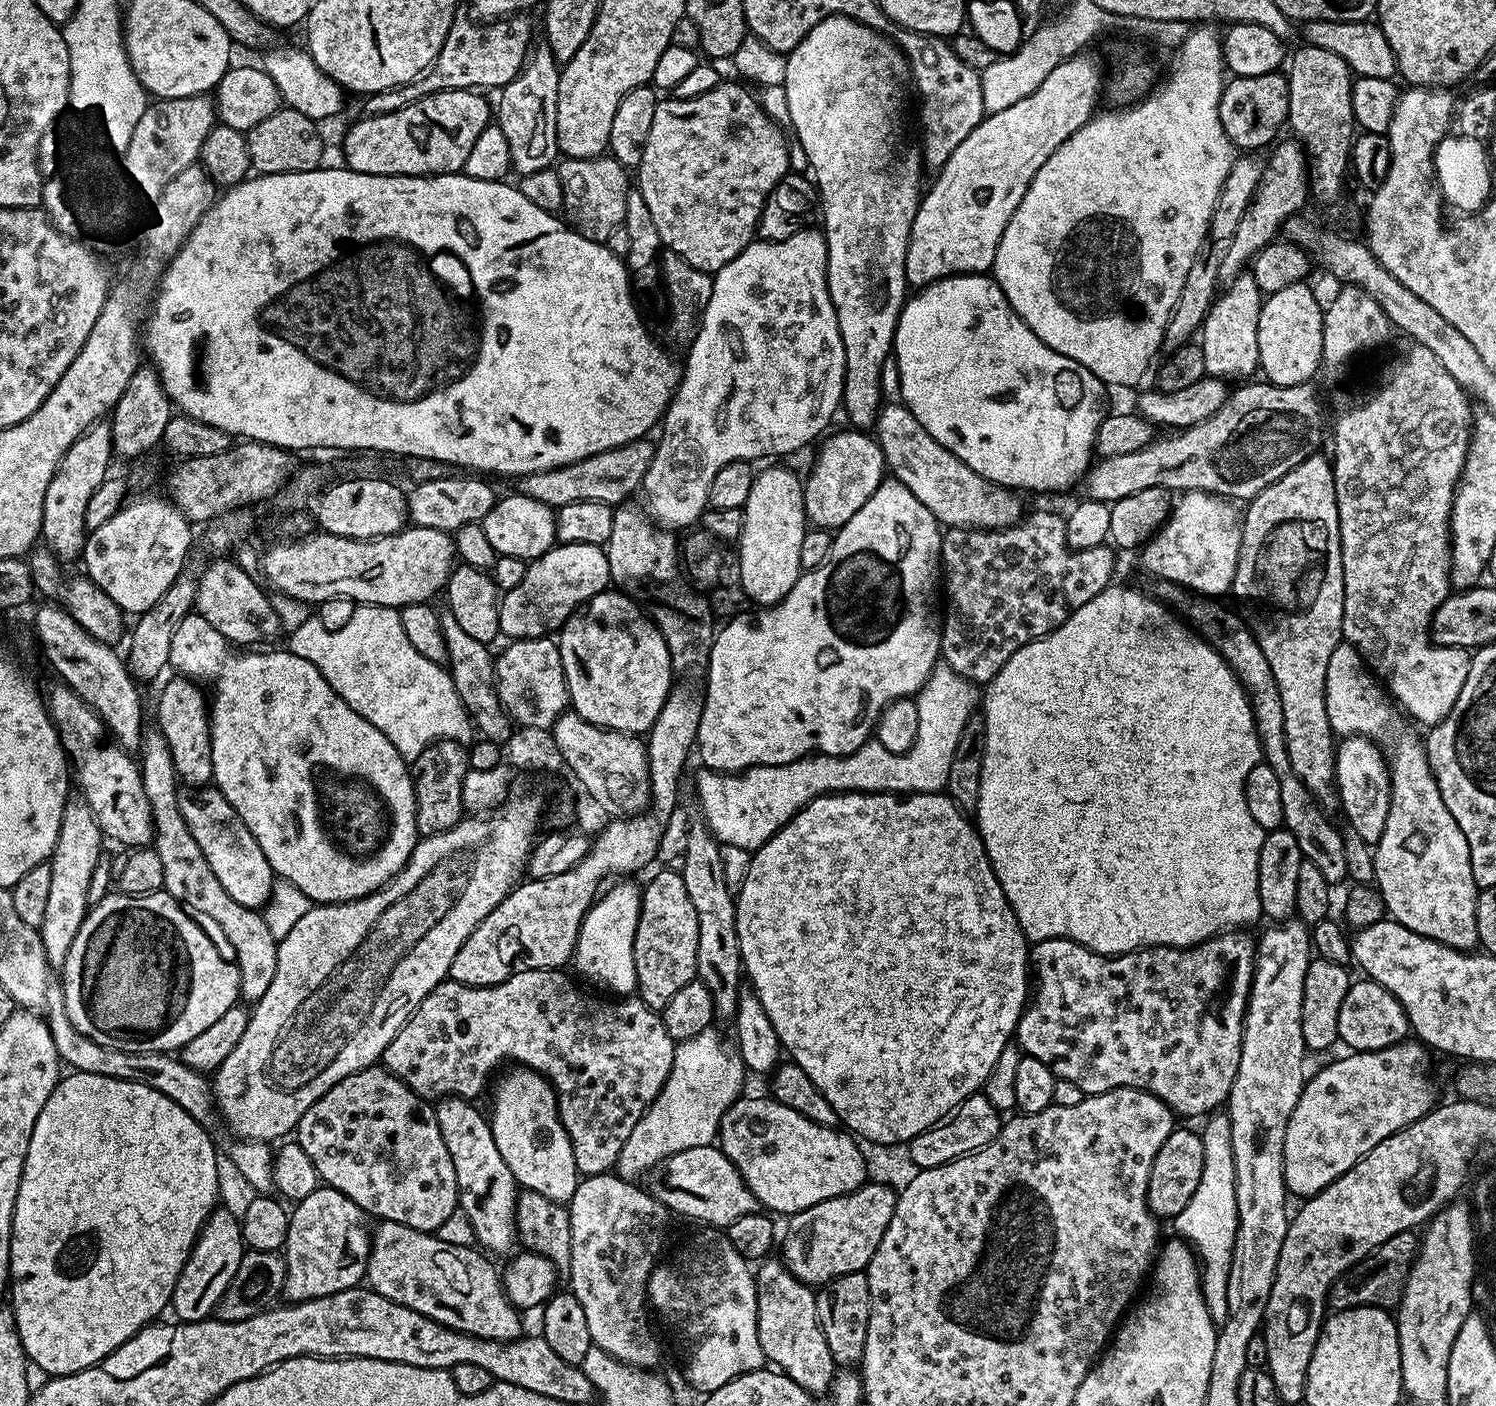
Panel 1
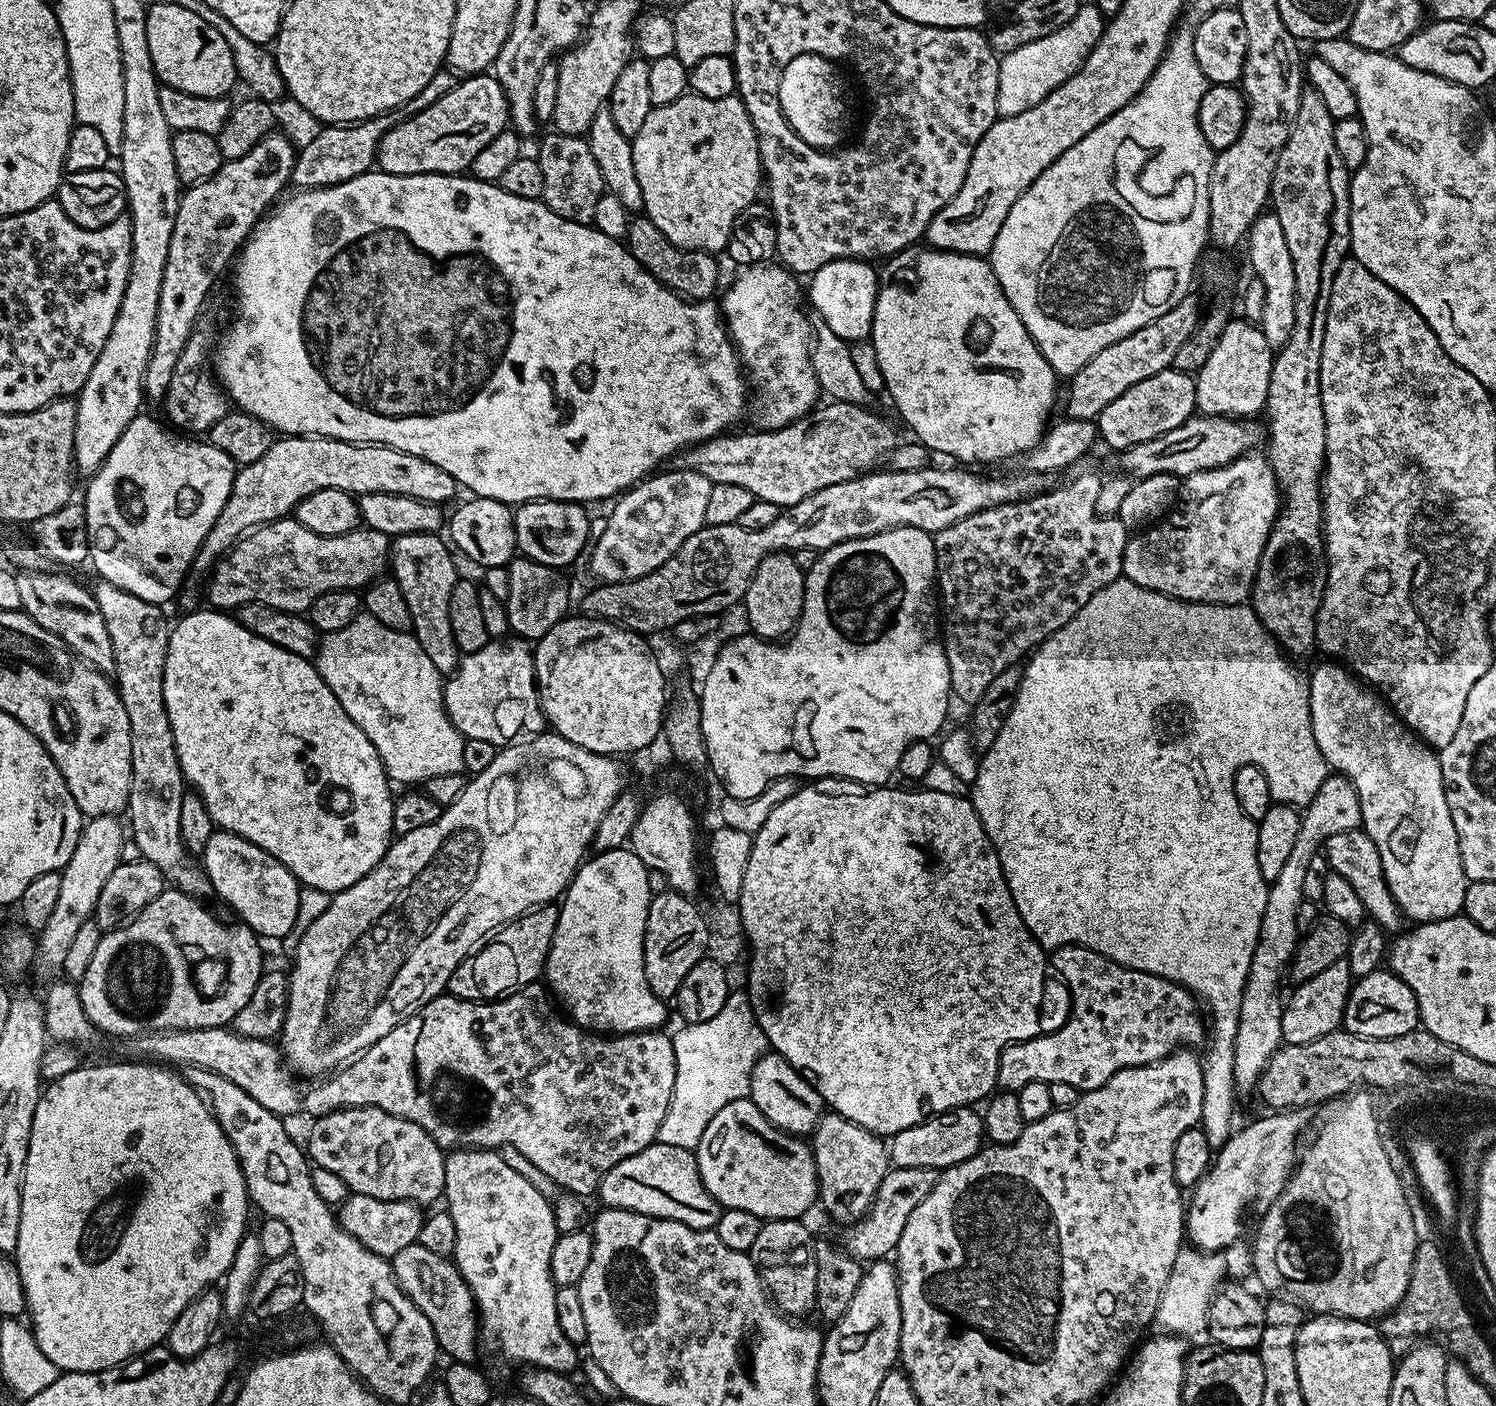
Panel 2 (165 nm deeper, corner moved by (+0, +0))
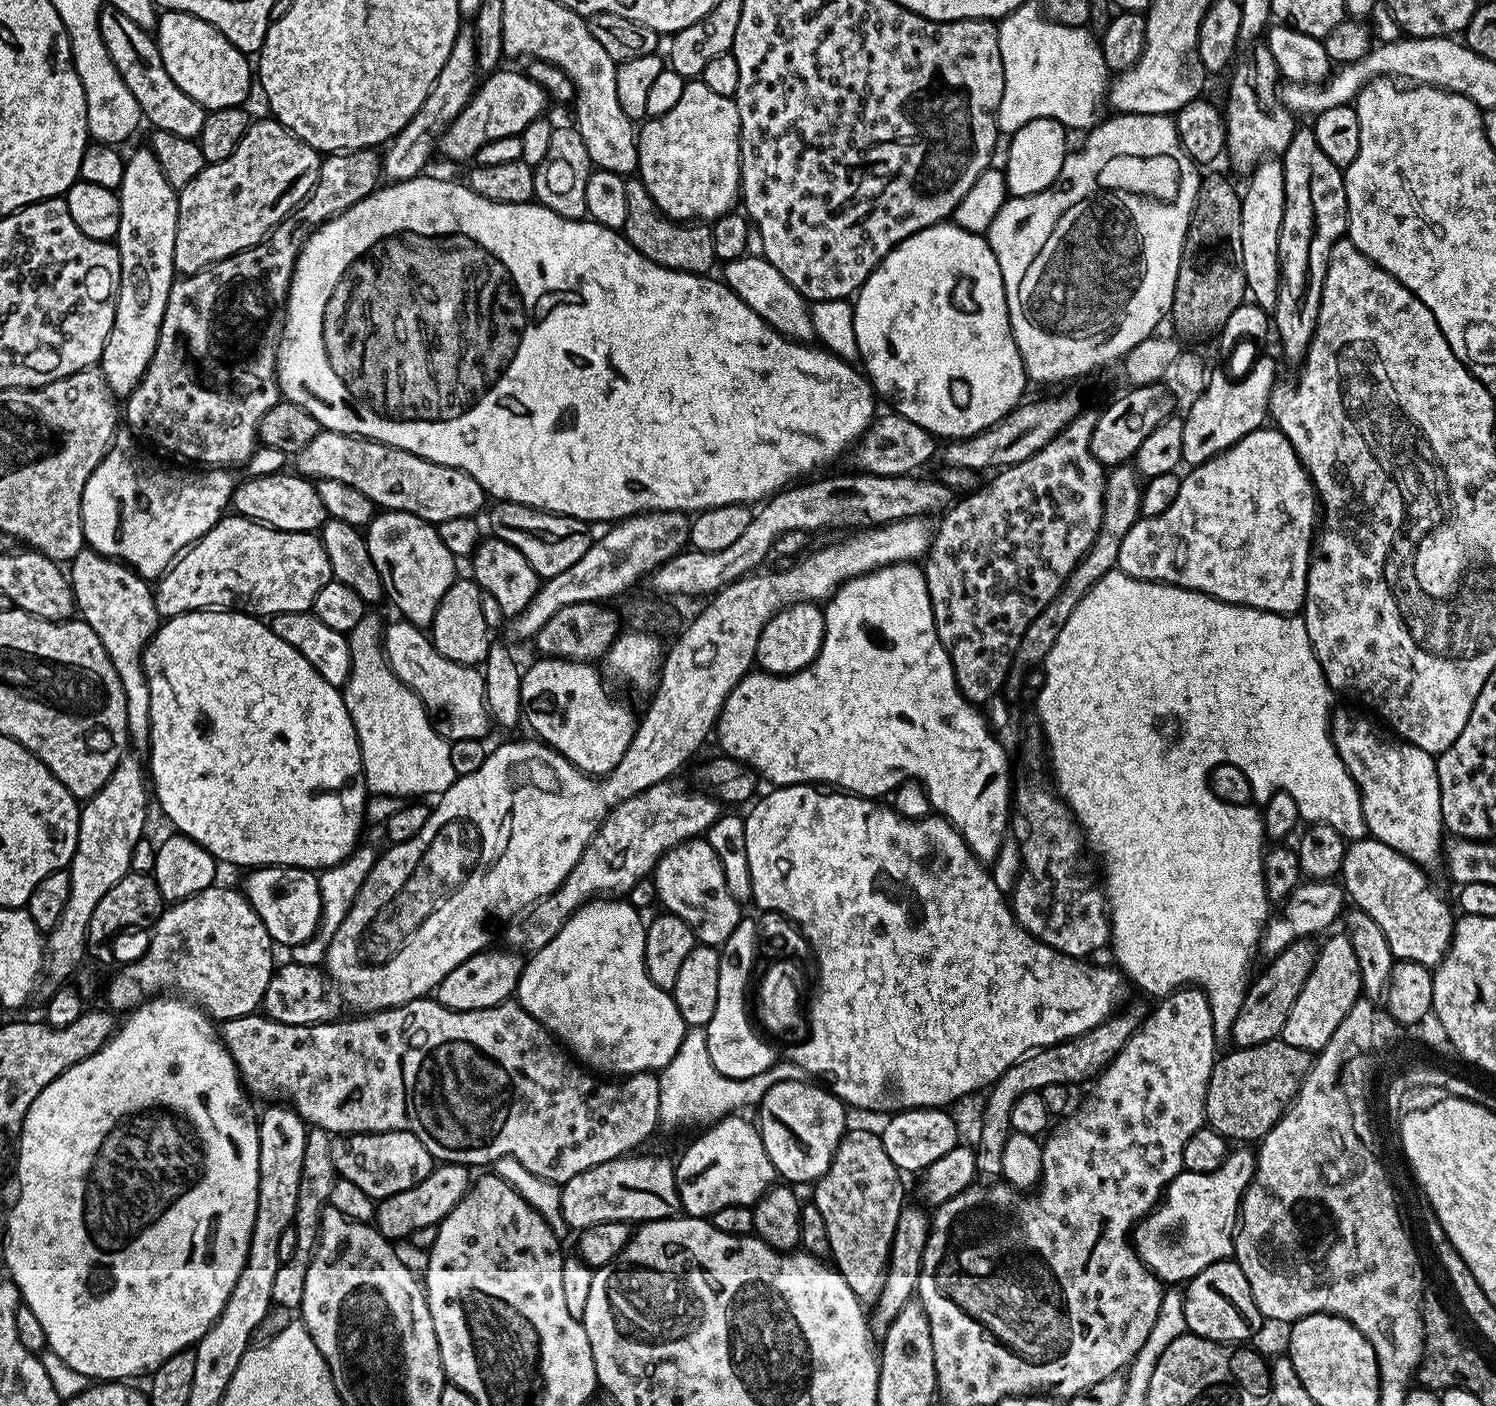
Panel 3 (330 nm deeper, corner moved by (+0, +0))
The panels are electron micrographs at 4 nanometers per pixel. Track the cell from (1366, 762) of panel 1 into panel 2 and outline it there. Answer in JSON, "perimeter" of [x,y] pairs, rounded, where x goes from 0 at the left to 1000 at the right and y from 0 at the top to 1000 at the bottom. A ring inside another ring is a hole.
{"perimeter":[[[888,550],[884,556],[881,565],[877,568],[877,571],[871,575],[868,599],[865,599],[861,612],[854,621],[854,624],[852,624],[848,629],[846,650],[844,650],[844,661],[830,707],[828,738],[825,741],[825,770],[830,777],[834,777],[836,774],[838,776],[842,772],[845,759],[848,757],[850,750],[856,746],[858,738],[857,723],[858,723],[859,712],[857,708],[856,711],[856,696],[862,691],[864,680],[866,678],[866,672],[869,671],[870,664],[867,654],[868,645],[872,640],[870,627],[873,625],[873,616],[876,616],[876,610],[880,609],[884,604],[889,593],[905,590],[910,587],[910,573],[908,568],[908,562],[905,562],[900,552]]]}

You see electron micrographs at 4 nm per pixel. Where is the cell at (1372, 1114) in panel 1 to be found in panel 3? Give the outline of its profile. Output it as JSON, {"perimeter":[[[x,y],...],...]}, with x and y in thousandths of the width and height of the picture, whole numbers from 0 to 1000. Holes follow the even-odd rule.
{"perimeter":[[[836,816],[827,817],[827,819],[822,819],[817,829],[809,835],[787,834],[785,841],[781,842],[778,853],[759,871],[759,893],[779,914],[791,914],[806,903],[806,900],[824,893],[829,853],[838,838],[840,821],[834,817]]]}

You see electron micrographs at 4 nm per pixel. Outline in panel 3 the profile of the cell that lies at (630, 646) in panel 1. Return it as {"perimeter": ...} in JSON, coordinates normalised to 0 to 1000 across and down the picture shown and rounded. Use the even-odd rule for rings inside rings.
{"perimeter":[[[372,467],[358,468],[353,476],[350,476],[348,482],[350,514],[353,514],[363,528],[370,532],[374,538],[379,539],[387,549],[391,549],[396,553],[406,551],[410,545],[413,545],[413,542],[416,542],[416,536],[418,536],[426,514],[426,507],[422,507],[416,499],[409,498],[406,488],[402,476],[398,472],[374,469]]]}

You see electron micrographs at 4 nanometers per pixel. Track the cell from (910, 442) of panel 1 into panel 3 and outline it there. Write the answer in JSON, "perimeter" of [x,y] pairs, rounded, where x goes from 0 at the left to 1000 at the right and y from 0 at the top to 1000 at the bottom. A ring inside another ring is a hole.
{"perimeter":[[[496,181],[492,185],[486,186],[483,191],[483,198],[487,205],[491,206],[491,209],[493,209],[493,212],[496,212],[496,215],[499,215],[499,218],[501,218],[501,220],[504,220],[504,223],[509,225],[517,235],[533,243],[540,243],[545,240],[541,214],[538,213],[535,208],[531,206],[525,198],[523,198],[515,186],[510,182]]]}

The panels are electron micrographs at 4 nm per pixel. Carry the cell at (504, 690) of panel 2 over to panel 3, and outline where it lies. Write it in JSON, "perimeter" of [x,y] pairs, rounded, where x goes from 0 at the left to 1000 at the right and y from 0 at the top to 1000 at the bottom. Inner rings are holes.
{"perimeter":[[[265,440],[262,445],[257,446],[255,450],[257,467],[259,469],[261,477],[274,491],[277,491],[278,496],[283,501],[286,509],[289,512],[289,517],[297,526],[303,528],[306,526],[320,526],[323,527],[328,517],[328,510],[326,497],[324,495],[324,479],[320,474],[315,475],[306,471],[301,471],[301,468],[295,468],[293,462],[290,462],[288,452],[284,447],[277,445],[273,441]]]}

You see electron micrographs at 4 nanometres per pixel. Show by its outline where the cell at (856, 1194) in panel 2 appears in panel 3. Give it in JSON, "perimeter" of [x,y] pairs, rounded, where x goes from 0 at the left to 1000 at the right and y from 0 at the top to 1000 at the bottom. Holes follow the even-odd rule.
{"perimeter":[[[572,802],[565,804],[552,835],[544,842],[544,856],[552,869],[555,898],[578,929],[585,925],[591,913],[598,872],[600,872],[600,863],[606,858],[602,839],[603,834],[595,826],[588,807]]]}

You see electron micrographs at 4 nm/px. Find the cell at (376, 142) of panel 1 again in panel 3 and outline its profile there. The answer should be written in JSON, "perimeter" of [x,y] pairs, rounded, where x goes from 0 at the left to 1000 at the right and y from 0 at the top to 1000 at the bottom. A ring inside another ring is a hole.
{"perimeter":[[[332,50],[326,55],[326,57],[320,60],[313,70],[313,75],[309,78],[309,81],[306,81],[306,84],[299,92],[294,96],[293,100],[293,108],[297,111],[299,114],[314,114],[318,112],[320,107],[322,107],[322,104],[325,104],[325,101],[331,101],[332,98],[341,98],[342,97],[347,97],[349,92],[352,92],[352,90],[354,90],[354,87],[357,87],[359,84],[363,83],[364,74],[365,75],[365,69],[362,61],[360,61],[360,58],[357,58],[350,50],[348,51],[337,51],[338,50]]]}

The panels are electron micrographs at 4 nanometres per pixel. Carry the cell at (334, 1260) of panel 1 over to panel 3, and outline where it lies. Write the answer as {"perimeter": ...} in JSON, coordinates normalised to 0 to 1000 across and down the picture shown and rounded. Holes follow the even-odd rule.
{"perimeter":[[[297,828],[289,830],[289,834],[279,844],[274,844],[274,846],[269,846],[269,849],[261,849],[261,852],[253,854],[251,857],[250,872],[259,882],[267,883],[272,883],[277,878],[277,875],[282,875],[282,872],[293,872],[306,858],[306,855],[313,848],[314,844],[314,831],[309,828]]]}

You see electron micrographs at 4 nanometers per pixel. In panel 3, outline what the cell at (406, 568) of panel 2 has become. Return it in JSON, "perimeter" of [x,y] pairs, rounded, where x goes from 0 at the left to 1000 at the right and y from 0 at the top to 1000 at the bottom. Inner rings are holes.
{"perimeter":[[[254,363],[246,372],[243,378],[243,385],[247,391],[247,397],[255,411],[259,426],[260,427],[262,426],[263,431],[267,435],[265,436],[277,445],[285,447],[293,434],[293,428],[295,428],[295,422],[298,422],[298,420],[301,420],[301,417],[306,411],[305,407],[306,396],[301,391],[298,391],[298,385],[295,385],[293,375],[273,364]]]}

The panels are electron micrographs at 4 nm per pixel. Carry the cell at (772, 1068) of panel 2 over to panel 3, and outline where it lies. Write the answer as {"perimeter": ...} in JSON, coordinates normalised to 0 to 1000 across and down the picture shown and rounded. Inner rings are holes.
{"perimeter":[[[540,768],[520,770],[512,775],[507,786],[508,809],[517,826],[519,837],[529,844],[549,839],[564,809],[566,786],[557,777]]]}

